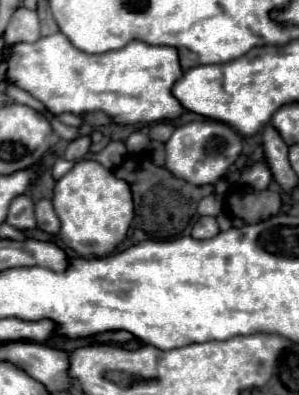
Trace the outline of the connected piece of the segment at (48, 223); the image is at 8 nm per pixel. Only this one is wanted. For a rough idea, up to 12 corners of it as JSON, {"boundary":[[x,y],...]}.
{"boundary":[[50,199],[36,203],[38,227],[46,233],[58,233],[60,221]]}

